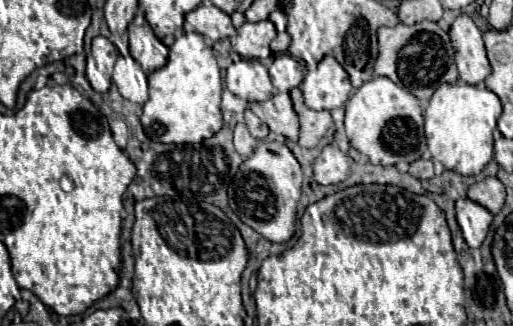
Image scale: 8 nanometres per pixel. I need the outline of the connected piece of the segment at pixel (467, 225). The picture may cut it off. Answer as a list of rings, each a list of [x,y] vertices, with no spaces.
[[[460,198],[456,200],[456,220],[466,244],[470,248],[478,248],[486,238],[486,232],[492,222],[492,214],[474,200]]]

